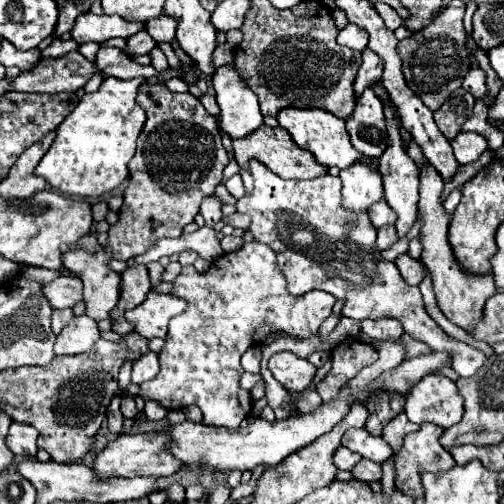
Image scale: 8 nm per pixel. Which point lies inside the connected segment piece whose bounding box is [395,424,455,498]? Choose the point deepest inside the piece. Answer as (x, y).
(421, 452)

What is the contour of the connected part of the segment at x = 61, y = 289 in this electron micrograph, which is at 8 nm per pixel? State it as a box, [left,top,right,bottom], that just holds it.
[43,276,83,308]

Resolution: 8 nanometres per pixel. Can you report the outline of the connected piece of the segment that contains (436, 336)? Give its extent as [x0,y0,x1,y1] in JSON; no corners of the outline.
[235,160,485,376]

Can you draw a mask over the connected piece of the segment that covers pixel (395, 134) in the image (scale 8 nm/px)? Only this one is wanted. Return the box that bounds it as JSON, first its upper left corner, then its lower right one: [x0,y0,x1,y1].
[373,82,419,238]

